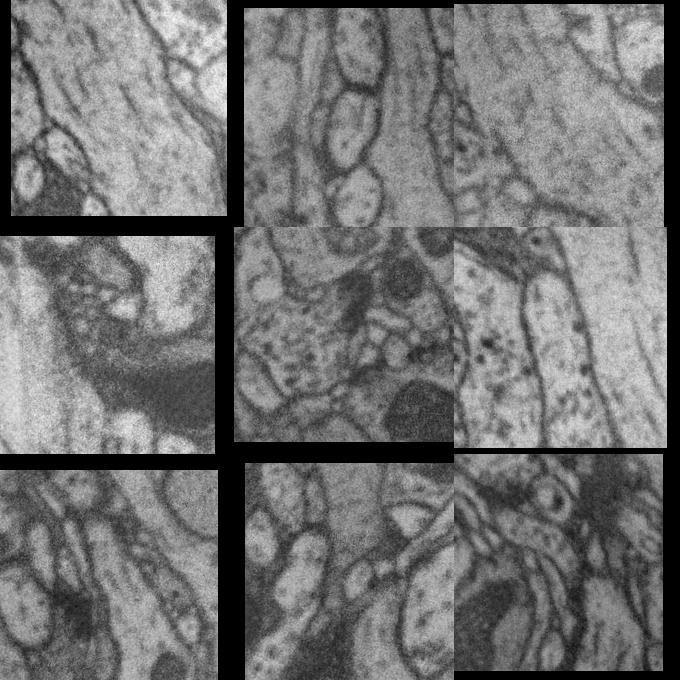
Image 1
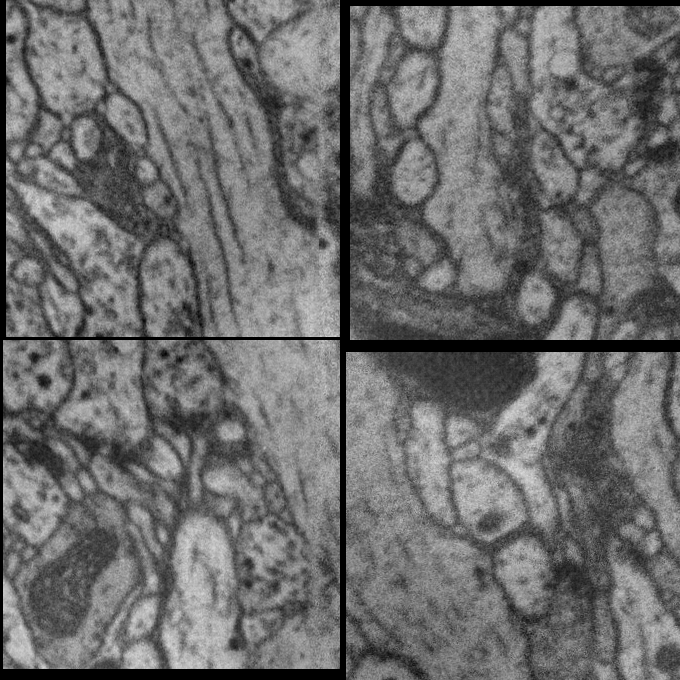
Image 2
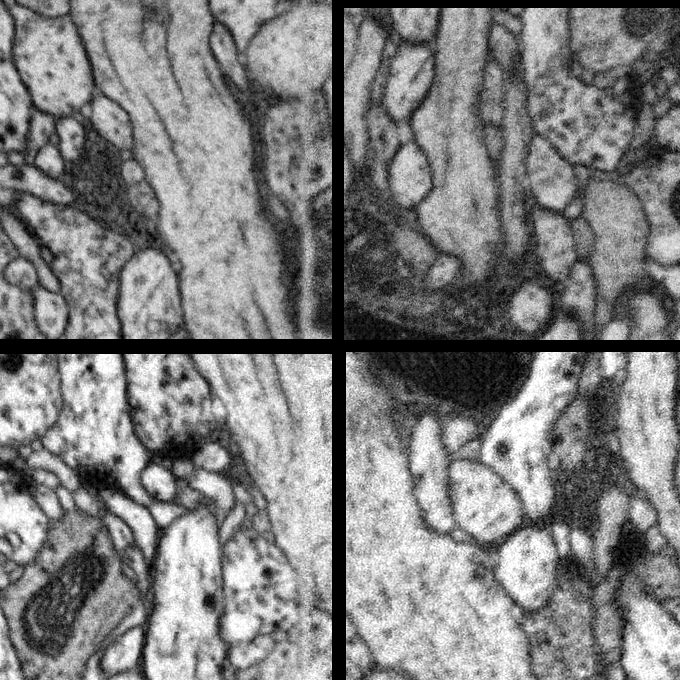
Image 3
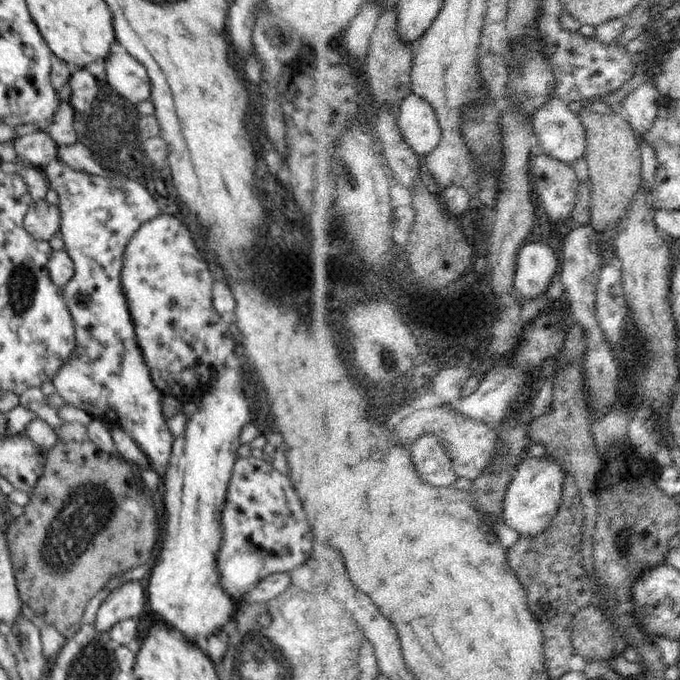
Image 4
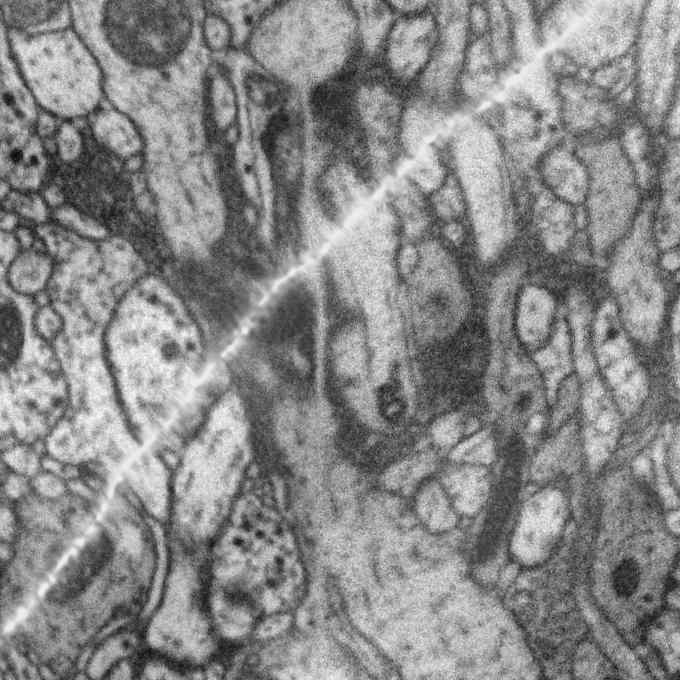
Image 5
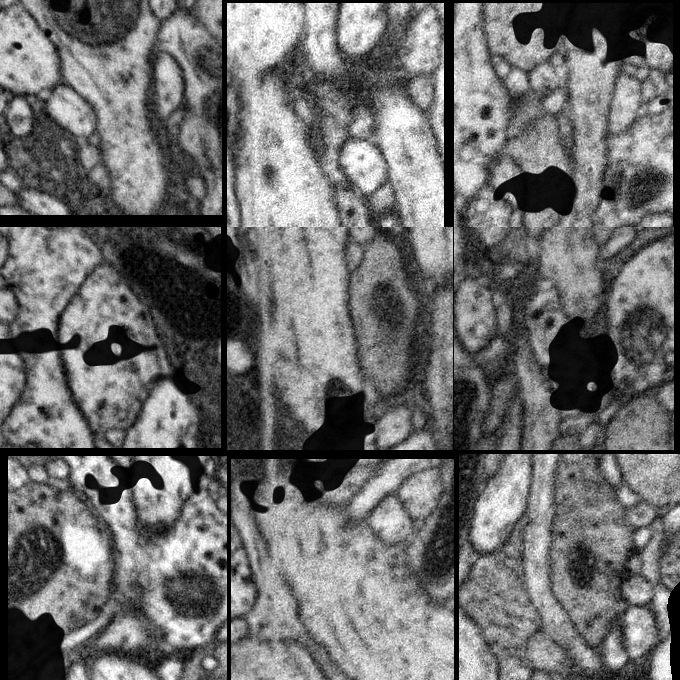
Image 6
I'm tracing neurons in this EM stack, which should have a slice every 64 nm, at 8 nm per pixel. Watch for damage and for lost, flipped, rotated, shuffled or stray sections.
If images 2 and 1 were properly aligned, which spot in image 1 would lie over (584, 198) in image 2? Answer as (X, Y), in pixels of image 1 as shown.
(294, 421)

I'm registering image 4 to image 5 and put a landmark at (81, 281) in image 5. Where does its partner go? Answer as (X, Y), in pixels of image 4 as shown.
(95, 226)

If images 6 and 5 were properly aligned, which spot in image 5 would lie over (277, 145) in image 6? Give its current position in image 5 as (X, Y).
(330, 158)

